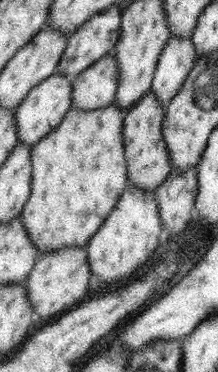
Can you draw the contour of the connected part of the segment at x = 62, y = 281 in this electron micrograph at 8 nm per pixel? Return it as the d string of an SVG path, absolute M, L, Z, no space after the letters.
M62 247L41 253L25 283L31 306L40 315L40 324L45 324L42 321L50 321L50 317L55 319L87 299L90 285L93 285L91 275L84 248Z

